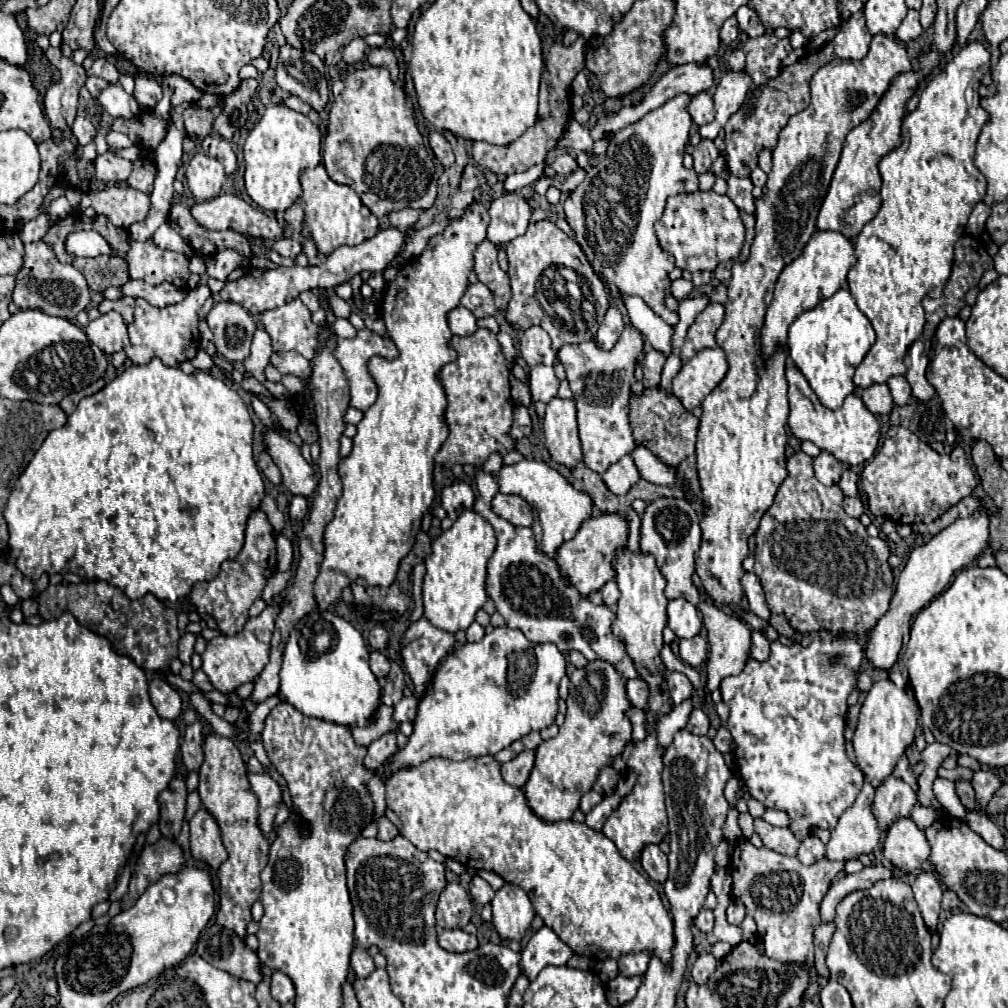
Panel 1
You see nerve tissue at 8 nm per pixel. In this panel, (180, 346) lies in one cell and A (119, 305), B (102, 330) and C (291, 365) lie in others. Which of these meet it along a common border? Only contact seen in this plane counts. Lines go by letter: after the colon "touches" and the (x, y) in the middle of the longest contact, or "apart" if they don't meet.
A: touches (132, 313)
B: touches (128, 339)
C: apart

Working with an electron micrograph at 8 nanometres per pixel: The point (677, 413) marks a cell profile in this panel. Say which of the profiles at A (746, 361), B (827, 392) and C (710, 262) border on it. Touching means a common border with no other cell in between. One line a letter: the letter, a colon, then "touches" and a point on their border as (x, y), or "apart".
A: touches (696, 435)
B: apart
C: apart

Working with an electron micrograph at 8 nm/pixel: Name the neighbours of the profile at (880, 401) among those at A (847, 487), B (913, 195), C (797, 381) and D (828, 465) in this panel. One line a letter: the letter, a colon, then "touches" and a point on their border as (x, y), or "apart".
A: apart
B: touches (871, 385)
C: touches (865, 405)
D: apart

